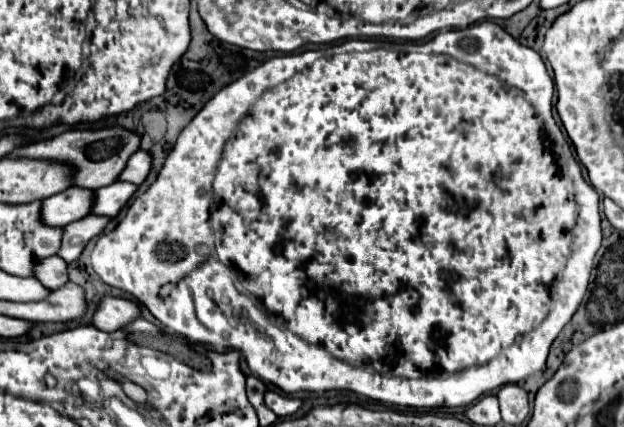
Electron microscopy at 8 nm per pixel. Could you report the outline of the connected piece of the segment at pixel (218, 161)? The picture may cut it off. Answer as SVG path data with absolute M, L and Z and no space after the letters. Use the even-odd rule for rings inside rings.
M485 20L463 30L443 30L427 42L415 42L417 50L429 54L395 52L387 48L349 52L347 44L351 42L345 42L345 46L341 44L339 48L333 46L321 50L325 54L319 56L315 62L313 52L277 55L253 72L247 72L241 80L221 88L179 134L155 182L141 196L135 198L125 218L111 232L99 236L91 252L91 266L105 284L131 294L165 328L185 336L192 343L211 345L215 350L239 350L257 378L275 384L287 394L299 390L319 395L329 390L351 390L396 408L467 407L481 394L489 394L505 384L523 382L527 376L539 372L545 366L551 342L571 320L589 286L593 258L601 246L599 196L593 186L583 180L581 168L572 156L570 144L552 115L555 84L547 74L541 56L535 50L519 44L501 26ZM239 313L241 324L232 326L226 316Z

